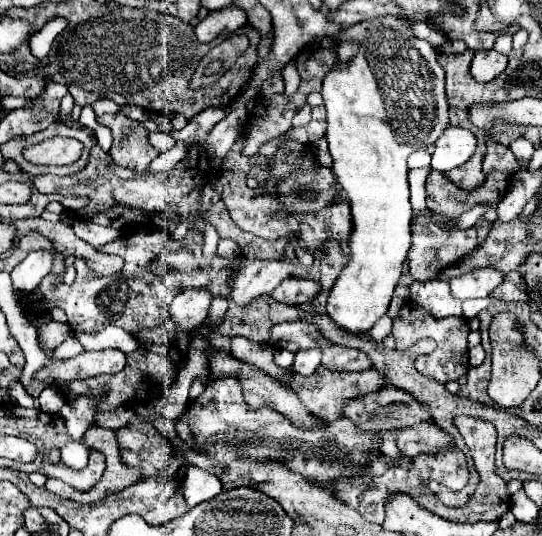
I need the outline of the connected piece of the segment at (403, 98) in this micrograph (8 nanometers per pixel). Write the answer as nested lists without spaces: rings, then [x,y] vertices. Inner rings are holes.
[[[365,21],[363,25],[345,29],[345,33],[335,35],[333,39],[361,41],[363,47],[343,71],[337,71],[337,75],[333,75],[333,71],[327,73],[321,89],[327,107],[325,139],[333,157],[333,173],[337,177],[337,183],[347,193],[353,219],[353,229],[347,239],[349,261],[331,289],[331,295],[327,299],[327,313],[341,329],[351,329],[351,333],[367,333],[373,323],[387,313],[389,301],[403,273],[403,263],[407,261],[407,251],[411,247],[413,211],[409,201],[407,157],[413,151],[435,143],[449,123],[445,73],[437,63],[433,45],[423,39],[411,37],[409,23],[377,21],[375,25],[375,21]]]

